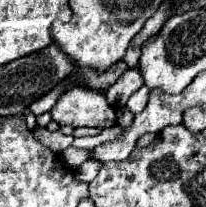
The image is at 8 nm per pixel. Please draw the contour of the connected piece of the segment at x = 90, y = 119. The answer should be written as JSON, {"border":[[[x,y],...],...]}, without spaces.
{"border":[[[71,87],[51,109],[53,121],[71,127],[113,127],[117,123],[115,109],[107,103],[103,91]]]}

